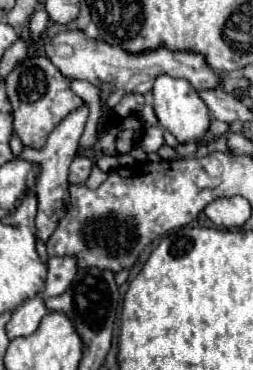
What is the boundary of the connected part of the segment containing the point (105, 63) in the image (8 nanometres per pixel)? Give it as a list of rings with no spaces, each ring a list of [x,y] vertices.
[[[59,31],[53,39],[47,41],[45,53],[51,63],[67,77],[83,79],[101,89],[101,99],[105,107],[115,107],[117,101],[125,93],[147,93],[153,87],[153,81],[159,73],[167,73],[171,77],[187,79],[197,91],[217,89],[221,79],[207,65],[205,55],[195,51],[169,51],[167,47],[159,47],[153,51],[129,53],[119,45],[109,45],[103,39],[91,39],[83,31]]]

